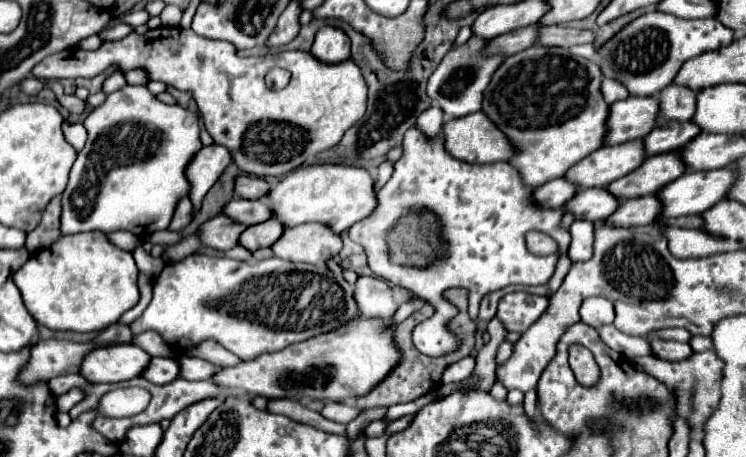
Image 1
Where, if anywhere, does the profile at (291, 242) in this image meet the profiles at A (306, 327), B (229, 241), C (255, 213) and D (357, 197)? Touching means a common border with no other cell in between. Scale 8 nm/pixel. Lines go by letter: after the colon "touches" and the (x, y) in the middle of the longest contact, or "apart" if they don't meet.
A: touches (297, 262)
B: apart
C: apart
D: touches (317, 222)

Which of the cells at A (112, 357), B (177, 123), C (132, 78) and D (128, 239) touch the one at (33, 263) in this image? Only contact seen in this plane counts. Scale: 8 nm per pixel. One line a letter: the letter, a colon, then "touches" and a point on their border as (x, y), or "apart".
A: apart
B: touches (85, 231)
C: apart
D: touches (116, 245)

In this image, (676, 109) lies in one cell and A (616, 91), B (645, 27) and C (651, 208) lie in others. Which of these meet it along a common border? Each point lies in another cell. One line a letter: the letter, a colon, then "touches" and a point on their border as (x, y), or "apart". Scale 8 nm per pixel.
A: apart
B: touches (664, 86)
C: apart

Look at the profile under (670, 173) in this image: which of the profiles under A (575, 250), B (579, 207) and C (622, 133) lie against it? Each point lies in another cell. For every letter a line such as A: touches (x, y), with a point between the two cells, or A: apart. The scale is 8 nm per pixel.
A: apart
B: touches (613, 193)
C: apart

